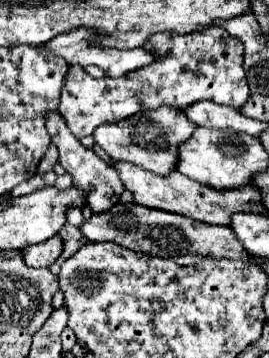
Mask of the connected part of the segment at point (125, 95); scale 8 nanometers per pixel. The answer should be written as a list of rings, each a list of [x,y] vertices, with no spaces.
[[[212,25],[183,35],[159,32],[151,36],[142,48],[156,52],[162,59],[156,59],[150,65],[118,79],[94,79],[80,65],[72,65],[68,69],[58,111],[74,137],[82,139],[92,135],[100,123],[120,121],[130,117],[130,113],[156,109],[160,105],[184,109],[200,99],[210,99],[238,109],[248,99],[250,91],[242,67],[244,47],[222,27]]]

